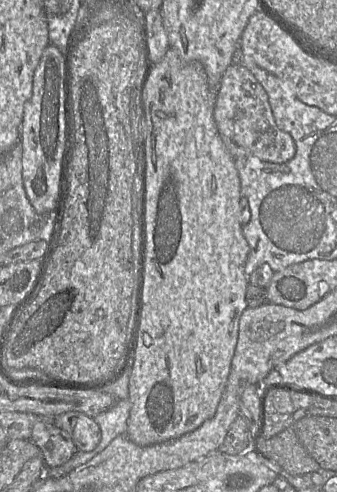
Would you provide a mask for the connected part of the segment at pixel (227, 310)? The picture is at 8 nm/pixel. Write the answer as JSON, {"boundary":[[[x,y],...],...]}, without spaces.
{"boundary":[[[169,48],[159,63],[149,64],[149,72],[141,92],[147,122],[147,136],[144,142],[146,244],[142,266],[143,285],[140,292],[141,320],[133,367],[129,378],[131,409],[126,431],[127,437],[139,446],[177,439],[194,431],[214,416],[231,370],[231,362],[238,339],[239,321],[243,311],[248,307],[246,289],[249,278],[244,267],[249,254],[249,246],[243,235],[243,225],[239,220],[240,179],[235,166],[235,159],[226,149],[214,120],[216,98],[217,89],[209,85],[203,65],[197,61],[183,60],[175,49]]]}

